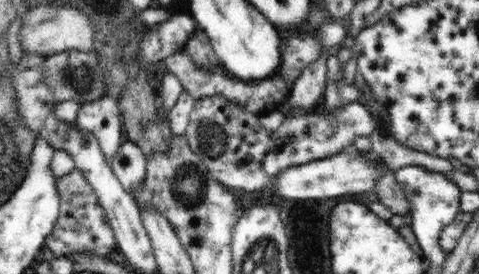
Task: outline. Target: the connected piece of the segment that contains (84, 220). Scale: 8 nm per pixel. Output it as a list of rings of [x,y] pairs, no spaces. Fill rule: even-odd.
[[[74,168],[68,175],[63,175],[56,181],[58,188],[58,196],[60,196],[60,210],[59,217],[56,221],[52,234],[45,240],[45,246],[50,248],[56,258],[78,255],[78,253],[98,254],[106,257],[107,255],[119,255],[117,251],[117,242],[114,238],[114,231],[110,228],[105,215],[105,210],[100,206],[100,202],[93,187],[89,181],[84,177],[84,174]]]

